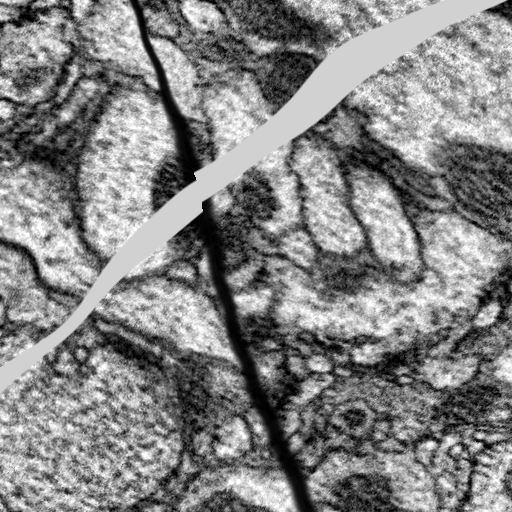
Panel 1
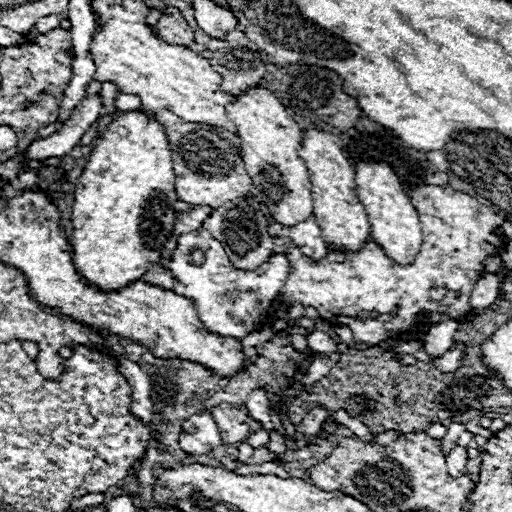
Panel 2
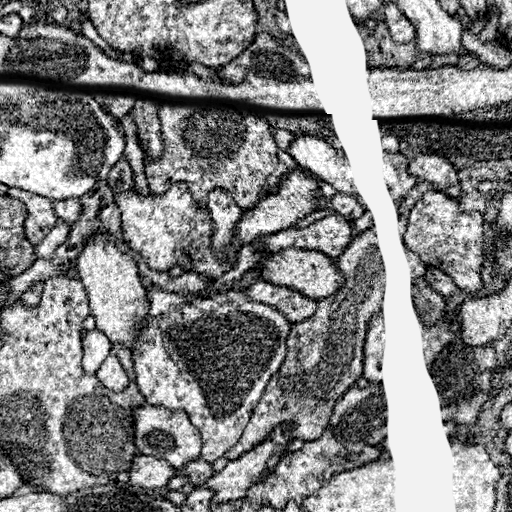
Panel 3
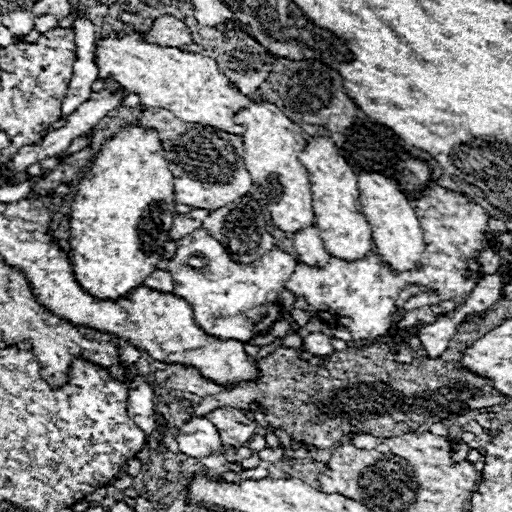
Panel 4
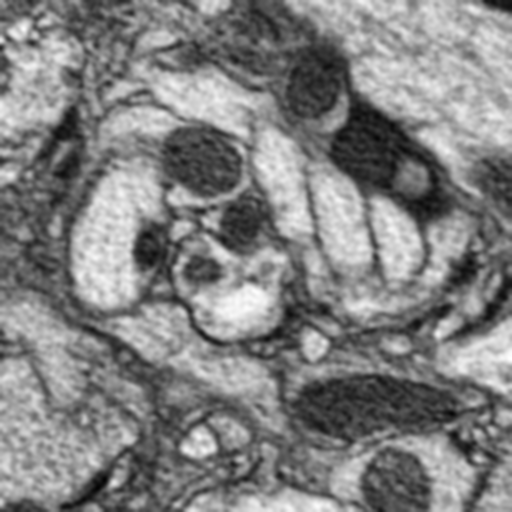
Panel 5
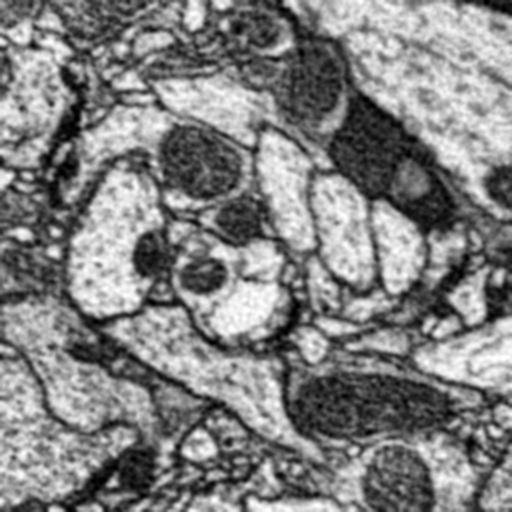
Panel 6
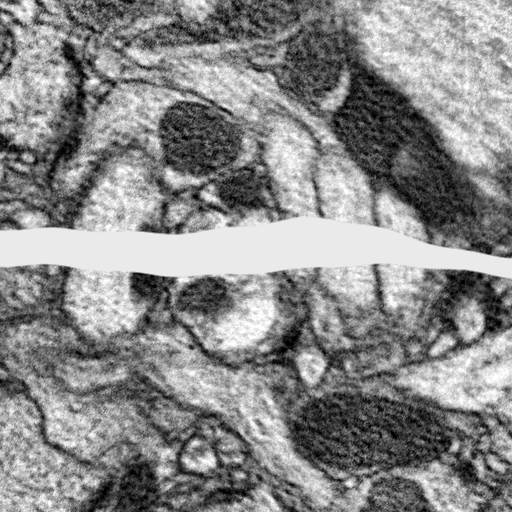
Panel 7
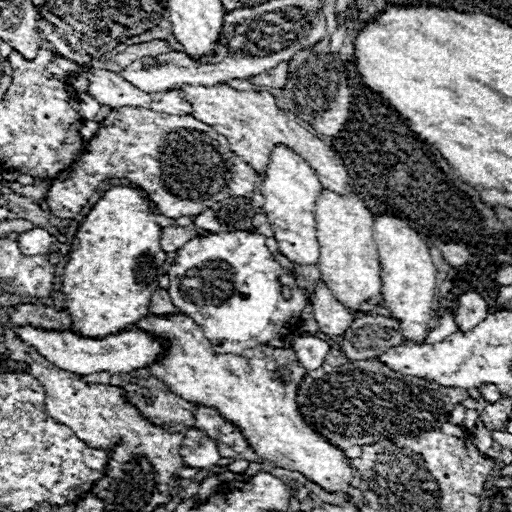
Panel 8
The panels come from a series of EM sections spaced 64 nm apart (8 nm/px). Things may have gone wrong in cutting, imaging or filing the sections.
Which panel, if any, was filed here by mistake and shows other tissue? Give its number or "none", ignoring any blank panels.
3

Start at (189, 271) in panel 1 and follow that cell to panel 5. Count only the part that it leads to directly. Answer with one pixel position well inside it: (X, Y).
(162, 288)

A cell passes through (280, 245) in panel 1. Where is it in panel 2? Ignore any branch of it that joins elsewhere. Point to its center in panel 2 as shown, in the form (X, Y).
(308, 237)

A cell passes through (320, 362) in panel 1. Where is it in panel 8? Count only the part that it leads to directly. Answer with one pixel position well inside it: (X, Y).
(311, 351)

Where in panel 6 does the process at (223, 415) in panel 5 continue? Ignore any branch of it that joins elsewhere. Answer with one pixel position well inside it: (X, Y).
(233, 436)

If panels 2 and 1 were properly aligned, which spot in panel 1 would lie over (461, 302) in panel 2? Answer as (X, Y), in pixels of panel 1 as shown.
(461, 326)

